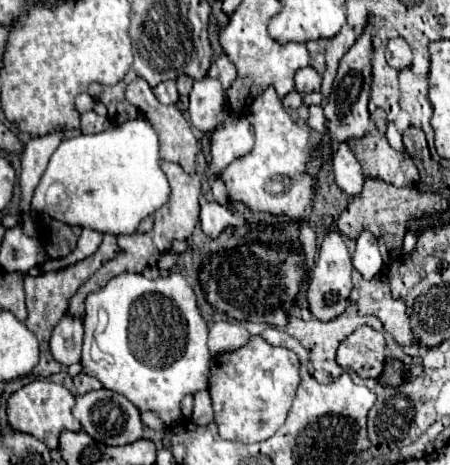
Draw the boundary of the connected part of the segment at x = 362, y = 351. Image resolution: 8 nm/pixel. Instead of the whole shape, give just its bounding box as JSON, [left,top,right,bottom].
[338,327,384,377]

